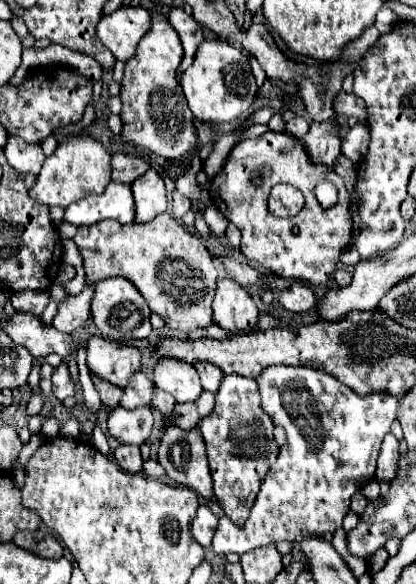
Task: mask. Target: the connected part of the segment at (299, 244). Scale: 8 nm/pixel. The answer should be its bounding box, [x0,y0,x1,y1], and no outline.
[209,131,353,285]

